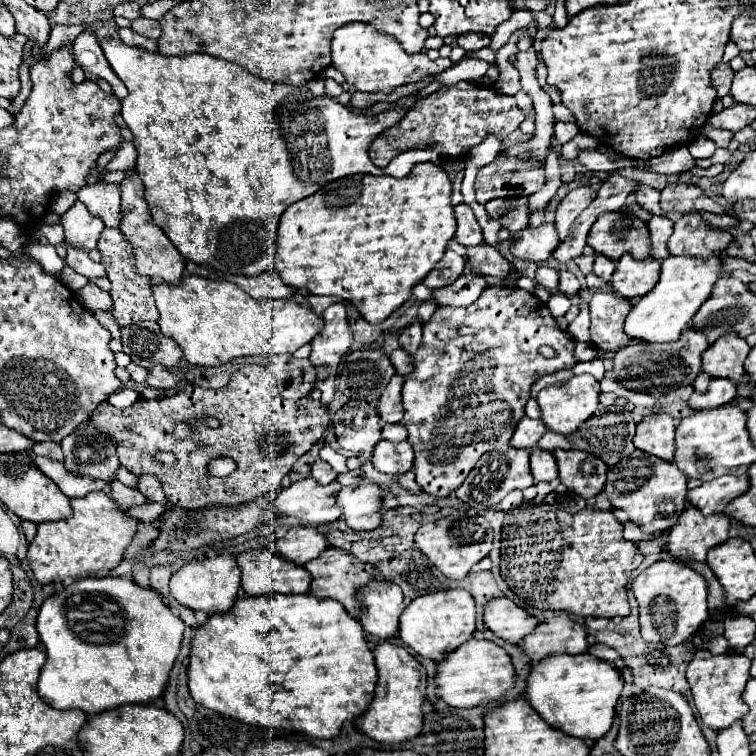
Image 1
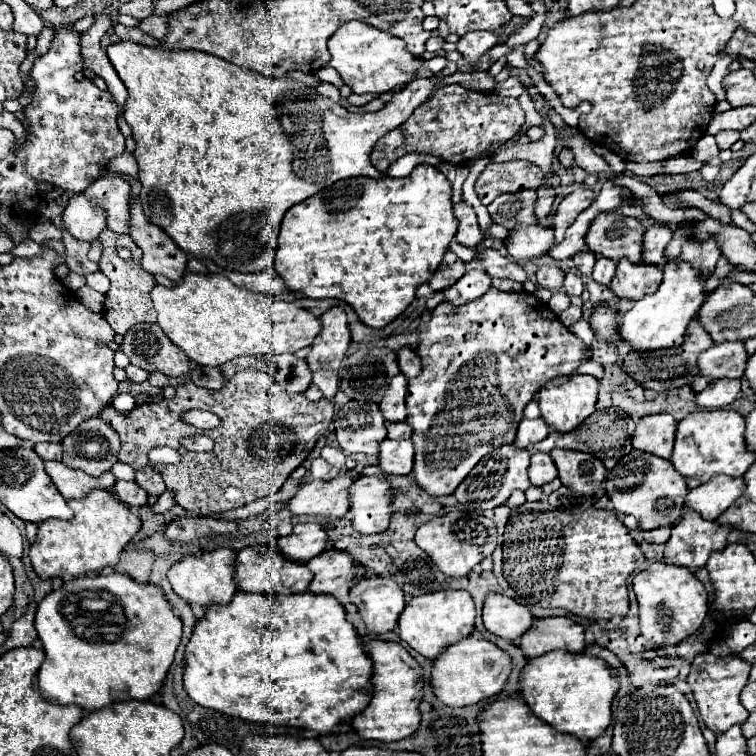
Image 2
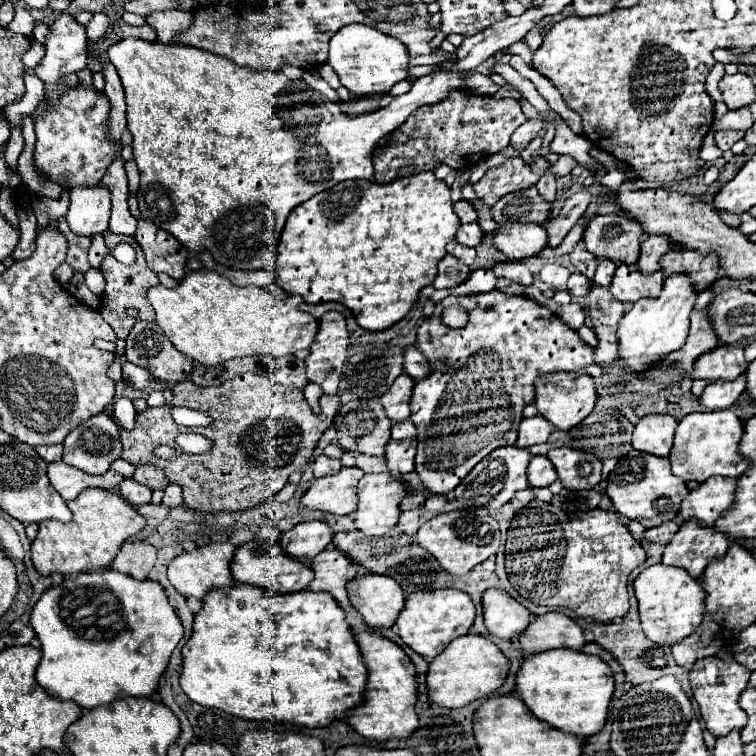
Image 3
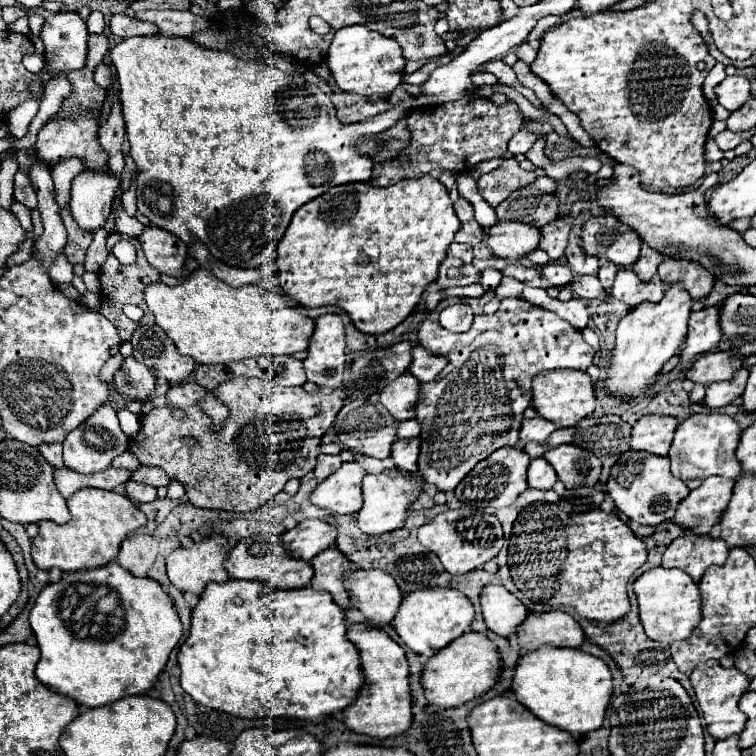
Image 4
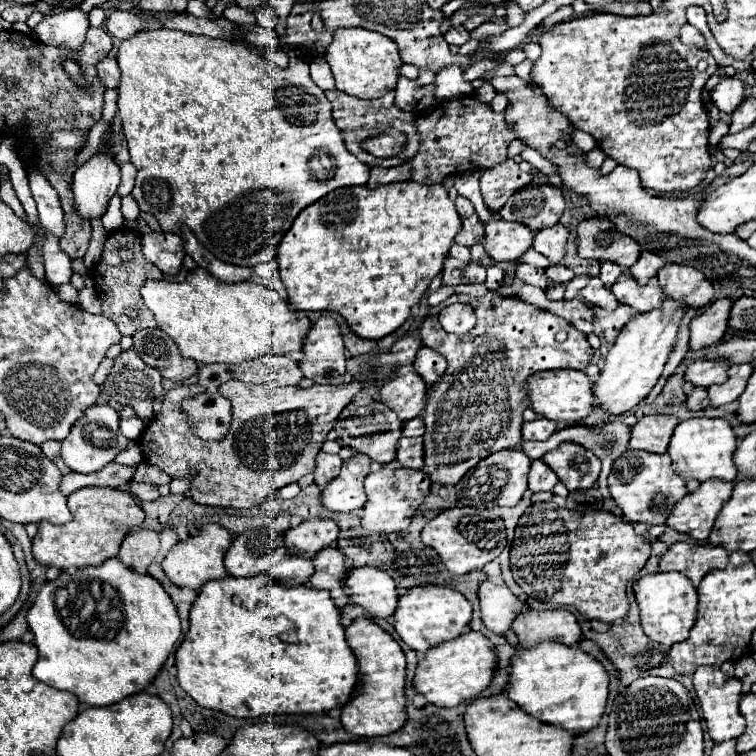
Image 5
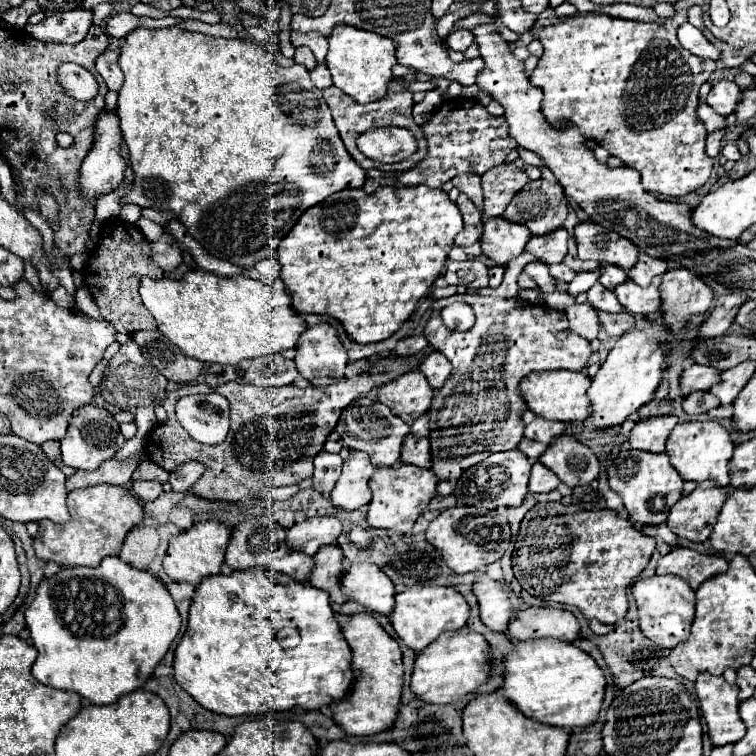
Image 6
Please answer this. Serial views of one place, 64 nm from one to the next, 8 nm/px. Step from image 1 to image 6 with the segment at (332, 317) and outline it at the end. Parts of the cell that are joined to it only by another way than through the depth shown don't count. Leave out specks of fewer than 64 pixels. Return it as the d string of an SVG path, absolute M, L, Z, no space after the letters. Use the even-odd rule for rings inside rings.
M330 324L306 328L296 344L294 362L302 378L314 386L328 386L344 378L346 350Z

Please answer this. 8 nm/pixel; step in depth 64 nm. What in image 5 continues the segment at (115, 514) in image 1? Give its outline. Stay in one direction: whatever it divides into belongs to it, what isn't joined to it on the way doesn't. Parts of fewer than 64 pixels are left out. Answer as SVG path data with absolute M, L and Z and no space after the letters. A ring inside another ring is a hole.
M108 486L76 490L68 496L68 506L72 522L54 526L44 520L38 524L38 534L32 540L32 554L40 564L58 566L60 570L98 566L104 560L118 556L124 536L144 522L144 512L136 504L136 498Z

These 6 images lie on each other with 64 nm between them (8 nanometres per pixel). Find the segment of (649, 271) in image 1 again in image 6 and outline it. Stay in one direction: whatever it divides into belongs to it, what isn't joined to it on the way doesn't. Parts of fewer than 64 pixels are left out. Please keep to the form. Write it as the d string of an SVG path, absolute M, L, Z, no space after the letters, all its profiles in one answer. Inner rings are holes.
M630 280L616 286L614 290L618 302L626 308L626 312L636 316L648 316L660 310L660 294L658 284L650 284L648 288L642 288Z

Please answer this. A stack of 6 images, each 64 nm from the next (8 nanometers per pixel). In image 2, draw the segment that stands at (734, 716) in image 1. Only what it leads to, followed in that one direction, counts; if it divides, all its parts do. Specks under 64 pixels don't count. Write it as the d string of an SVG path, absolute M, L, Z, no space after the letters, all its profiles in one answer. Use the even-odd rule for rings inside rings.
M728 656L728 658L718 658L714 664L718 664L720 668L724 668L724 678L718 678L714 680L704 668L698 670L698 672L692 672L688 676L688 682L690 682L690 688L692 688L692 694L696 698L696 704L698 704L698 712L704 720L704 724L714 732L714 734L722 734L726 732L730 726L734 724L744 724L746 718L748 718L748 712L746 708L742 708L740 704L740 692L742 688L748 684L748 674L750 674L750 664L744 662L742 658L738 656Z

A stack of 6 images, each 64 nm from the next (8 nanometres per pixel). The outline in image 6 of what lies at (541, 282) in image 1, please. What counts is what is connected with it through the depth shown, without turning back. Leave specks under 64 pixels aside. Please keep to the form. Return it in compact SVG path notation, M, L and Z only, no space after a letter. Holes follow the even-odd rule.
M556 264L556 266L550 266L550 274L552 274L552 278L554 280L558 280L558 282L572 282L572 278L576 276L576 272L574 270L570 270L566 264Z

